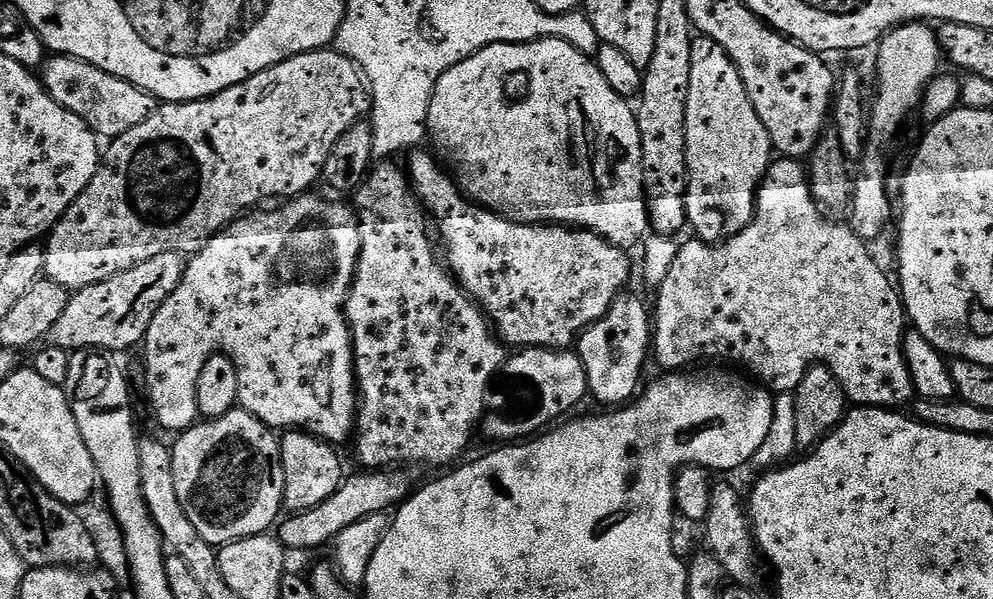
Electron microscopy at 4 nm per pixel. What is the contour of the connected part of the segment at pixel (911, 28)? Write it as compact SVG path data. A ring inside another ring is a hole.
M913 22L903 24L901 28L895 28L889 32L878 45L880 57L876 60L876 101L871 101L870 115L868 117L868 138L864 155L858 161L860 173L857 171L854 176L854 187L852 189L852 202L850 205L850 226L858 233L865 242L873 242L888 228L888 218L890 216L890 197L888 194L888 178L890 169L888 169L888 155L892 152L892 147L896 144L896 135L904 128L904 123L908 120L911 112L915 113L920 107L920 102L924 98L924 91L928 89L929 84L936 79L941 71L940 60L942 64L942 53L940 51L940 42L935 31L932 32L927 23Z

